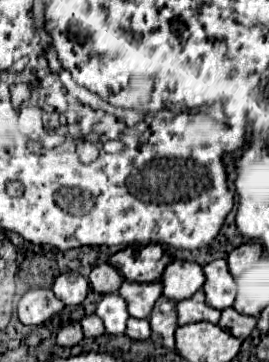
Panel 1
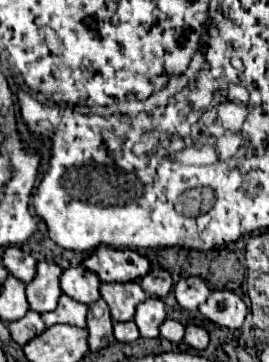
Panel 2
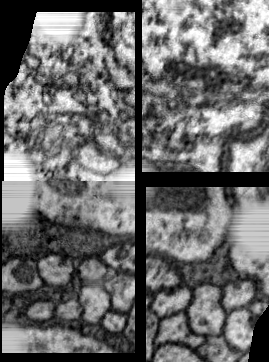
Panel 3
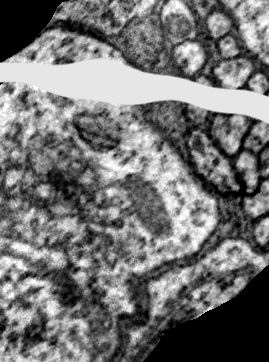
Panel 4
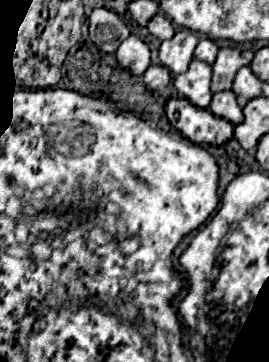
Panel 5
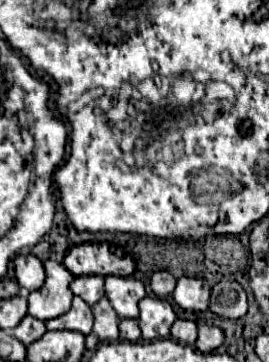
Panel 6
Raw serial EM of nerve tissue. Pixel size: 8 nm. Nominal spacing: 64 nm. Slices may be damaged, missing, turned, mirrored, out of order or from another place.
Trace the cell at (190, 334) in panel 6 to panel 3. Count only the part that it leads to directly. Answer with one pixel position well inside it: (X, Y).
(69, 312)

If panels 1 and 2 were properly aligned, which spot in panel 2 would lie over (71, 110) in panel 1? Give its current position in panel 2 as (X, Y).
(191, 114)

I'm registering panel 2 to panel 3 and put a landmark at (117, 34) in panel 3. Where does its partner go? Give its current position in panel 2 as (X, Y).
(186, 30)

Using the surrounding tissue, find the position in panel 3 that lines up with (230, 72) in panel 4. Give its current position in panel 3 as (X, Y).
(90, 301)

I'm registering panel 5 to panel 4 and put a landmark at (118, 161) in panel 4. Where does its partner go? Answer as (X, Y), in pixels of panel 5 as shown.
(107, 156)

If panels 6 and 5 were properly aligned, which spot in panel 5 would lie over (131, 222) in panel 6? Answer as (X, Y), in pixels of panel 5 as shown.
(156, 146)

